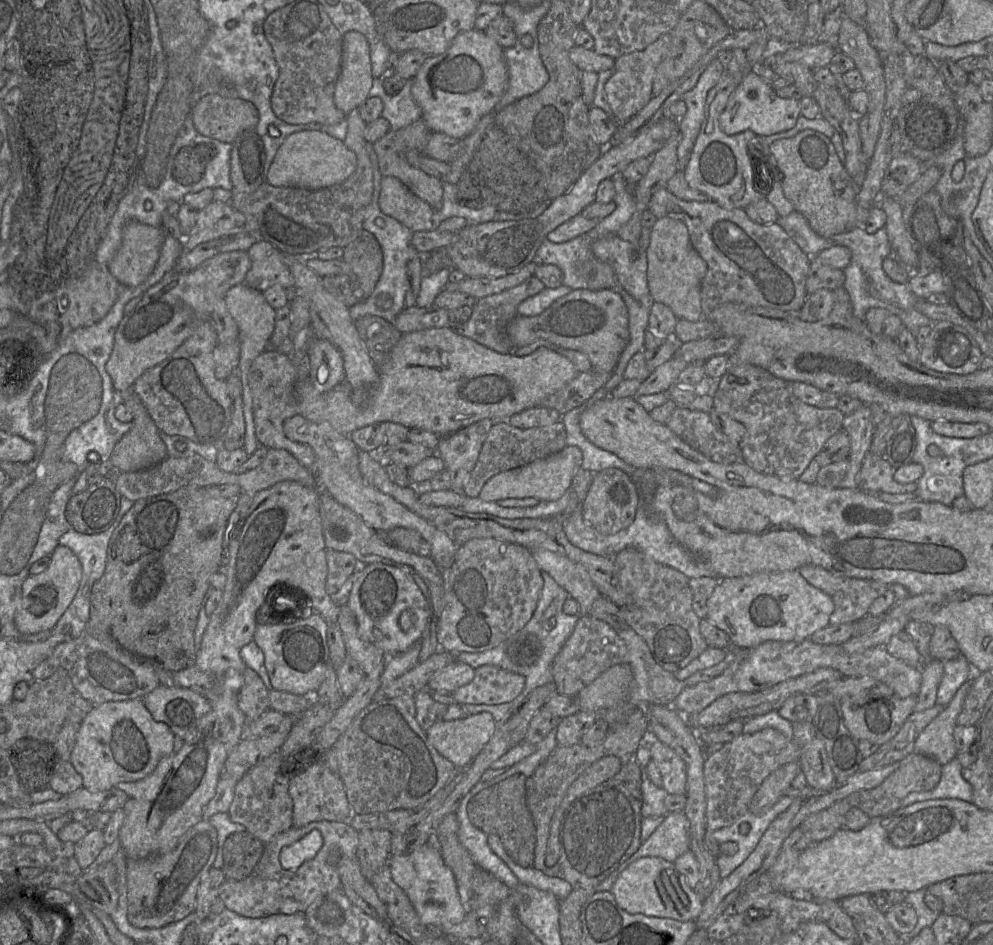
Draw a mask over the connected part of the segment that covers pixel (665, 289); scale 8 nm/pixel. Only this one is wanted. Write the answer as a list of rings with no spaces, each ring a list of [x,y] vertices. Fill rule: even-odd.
[[[668,217],[659,218],[651,228],[647,258],[647,285],[653,302],[667,306],[677,319],[698,322],[703,317],[701,282],[707,264],[693,247],[687,226]]]

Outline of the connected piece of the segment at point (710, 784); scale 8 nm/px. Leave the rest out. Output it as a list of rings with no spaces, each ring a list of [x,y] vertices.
[[[774,728],[740,734],[705,758],[704,780],[707,800],[706,830],[712,833],[732,825],[749,811],[750,802],[763,781],[781,766],[798,761],[799,746]]]

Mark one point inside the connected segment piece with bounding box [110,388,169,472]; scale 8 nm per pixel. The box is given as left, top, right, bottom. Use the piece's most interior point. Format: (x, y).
(142, 447)

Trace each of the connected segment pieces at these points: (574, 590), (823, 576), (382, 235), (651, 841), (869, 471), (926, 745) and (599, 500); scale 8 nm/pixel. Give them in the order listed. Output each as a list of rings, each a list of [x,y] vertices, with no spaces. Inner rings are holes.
[[[546,549],[530,550],[542,572],[548,573],[579,603],[579,614],[588,614],[601,595],[587,570],[569,558]]]
[[[804,565],[799,571],[809,584],[832,598],[831,624],[861,620],[869,614],[874,600],[890,589],[882,582],[847,577],[816,565]]]
[[[367,143],[366,148],[373,167],[373,194],[371,202],[366,209],[362,225],[365,230],[376,237],[380,244],[383,253],[383,271],[372,294],[365,301],[350,307],[350,314],[354,321],[365,315],[373,315],[381,317],[392,324],[400,311],[405,308],[405,295],[407,290],[410,288],[410,280],[407,275],[407,264],[411,259],[421,254],[416,250],[411,242],[414,232],[398,222],[396,219],[385,215],[381,211],[378,200],[382,174],[379,171],[377,156],[372,149],[372,144]]]
[[[684,810],[669,812],[638,851],[598,885],[597,892],[611,891],[620,873],[640,858],[659,857],[674,863],[679,856],[690,850],[690,847],[690,823]]]
[[[868,451],[858,474],[859,488],[869,492],[916,493],[918,482],[901,484],[894,478],[895,468],[884,458]]]
[[[971,678],[961,685],[949,704],[927,725],[915,741],[914,752],[934,758],[945,765],[956,758],[958,750],[954,728],[971,686]]]
[[[607,468],[593,474],[586,498],[580,503],[584,520],[603,535],[616,534],[634,521],[640,504],[640,488],[626,473]]]

